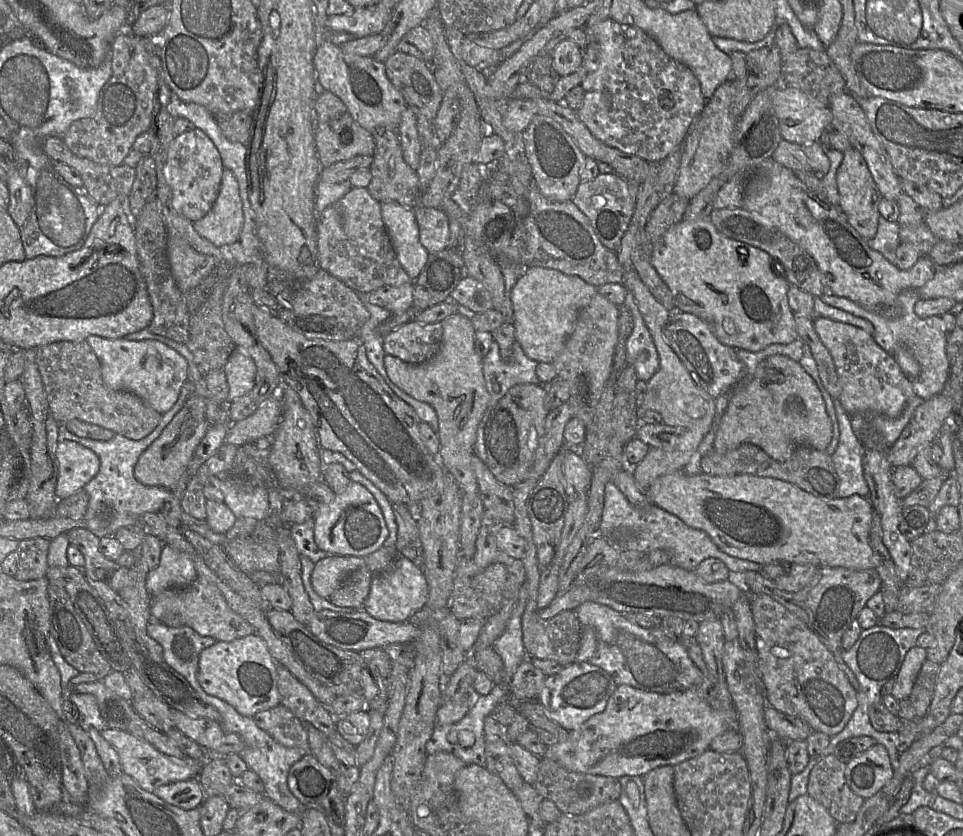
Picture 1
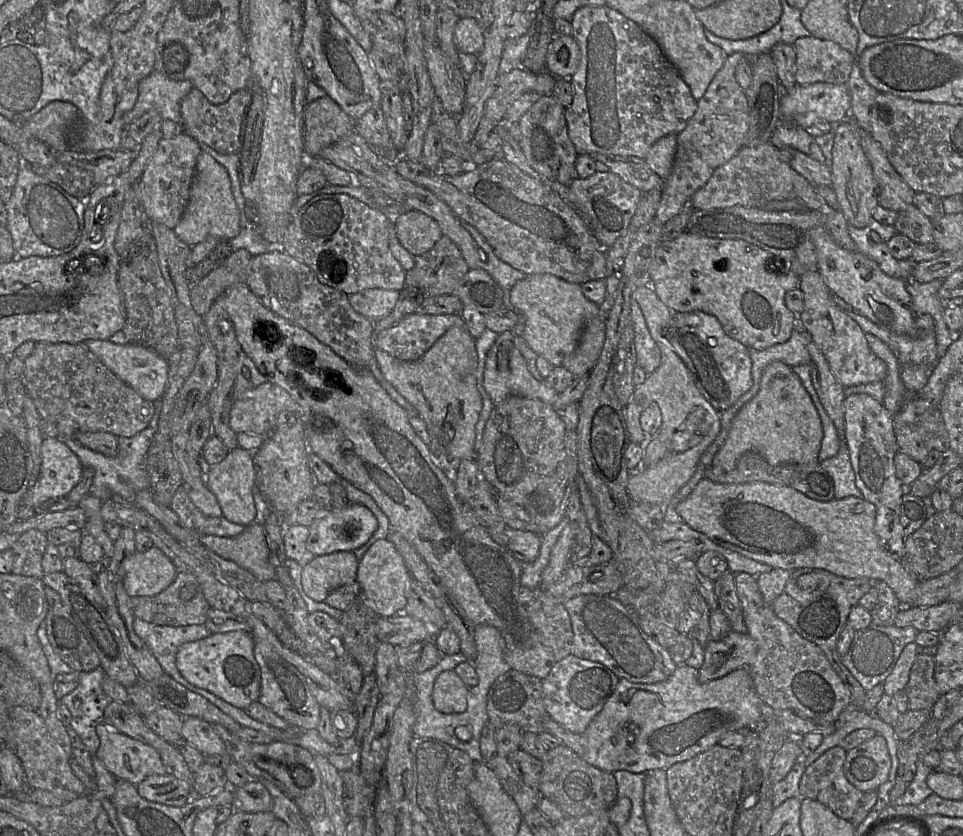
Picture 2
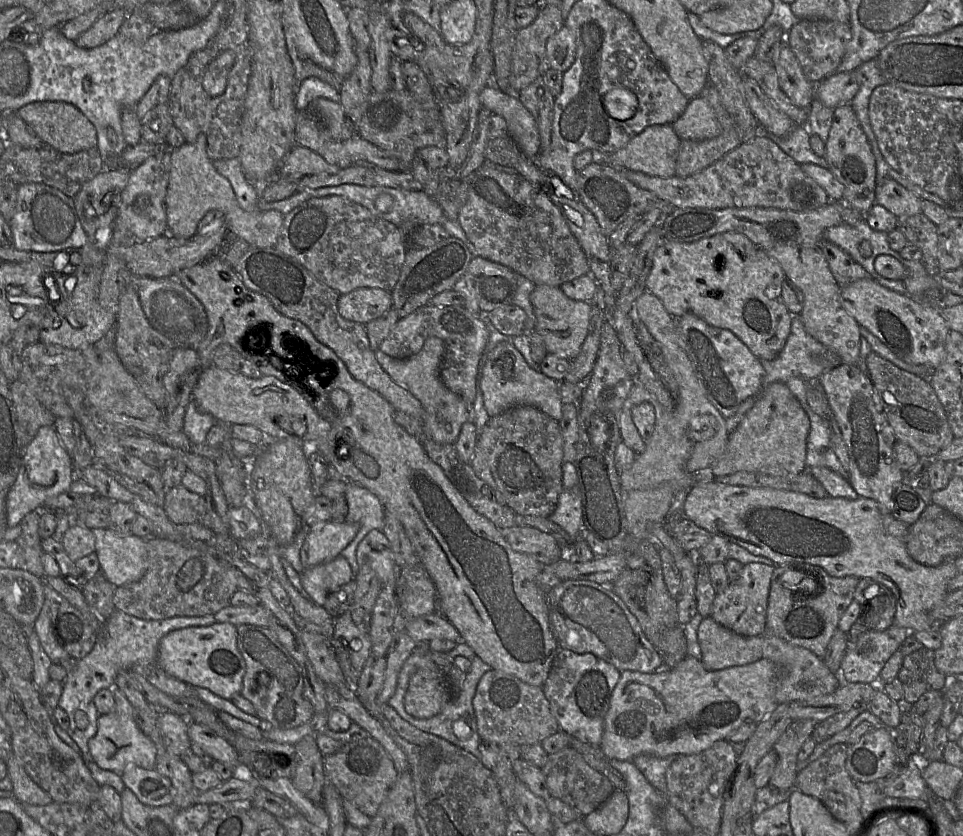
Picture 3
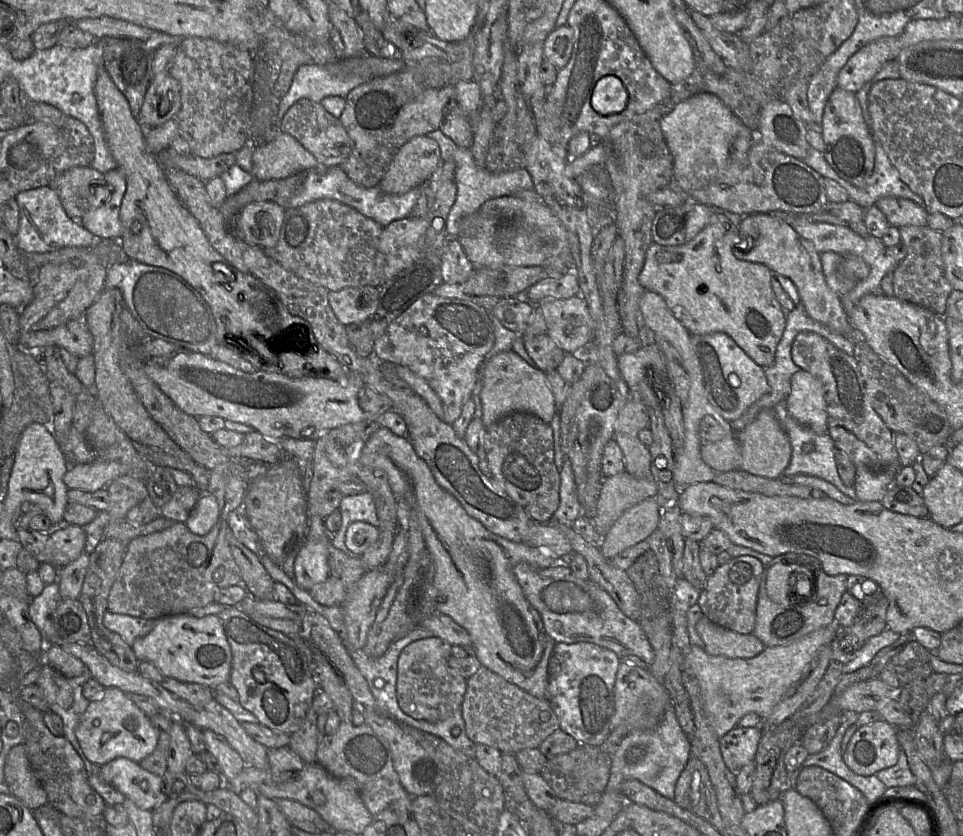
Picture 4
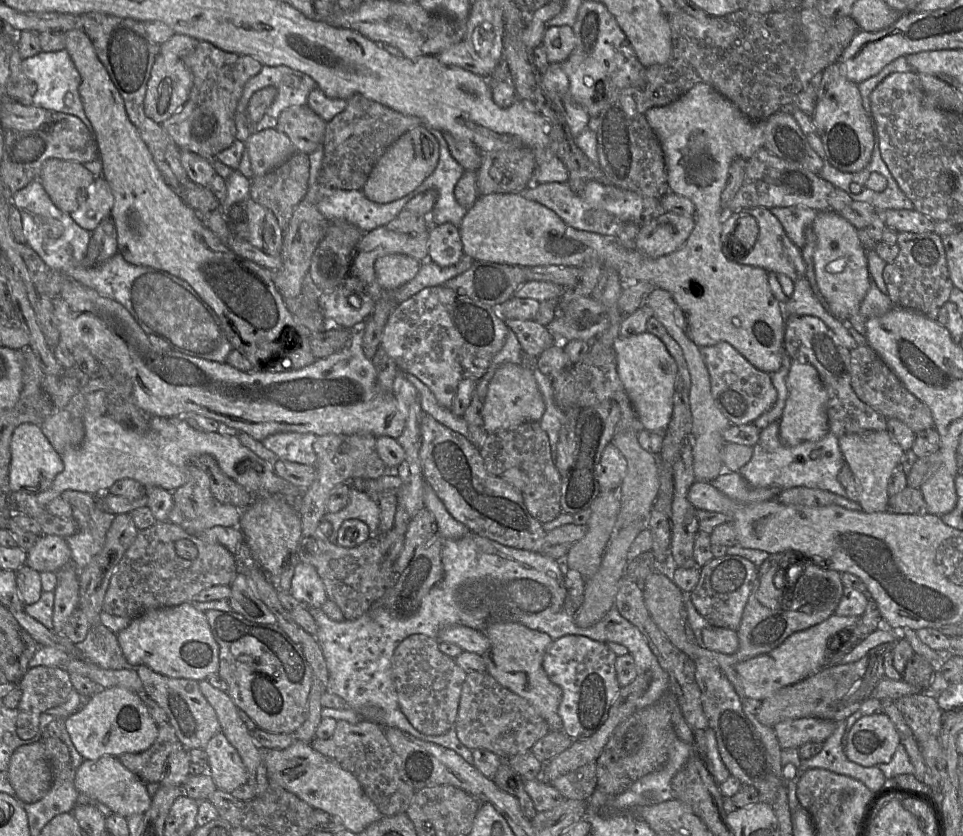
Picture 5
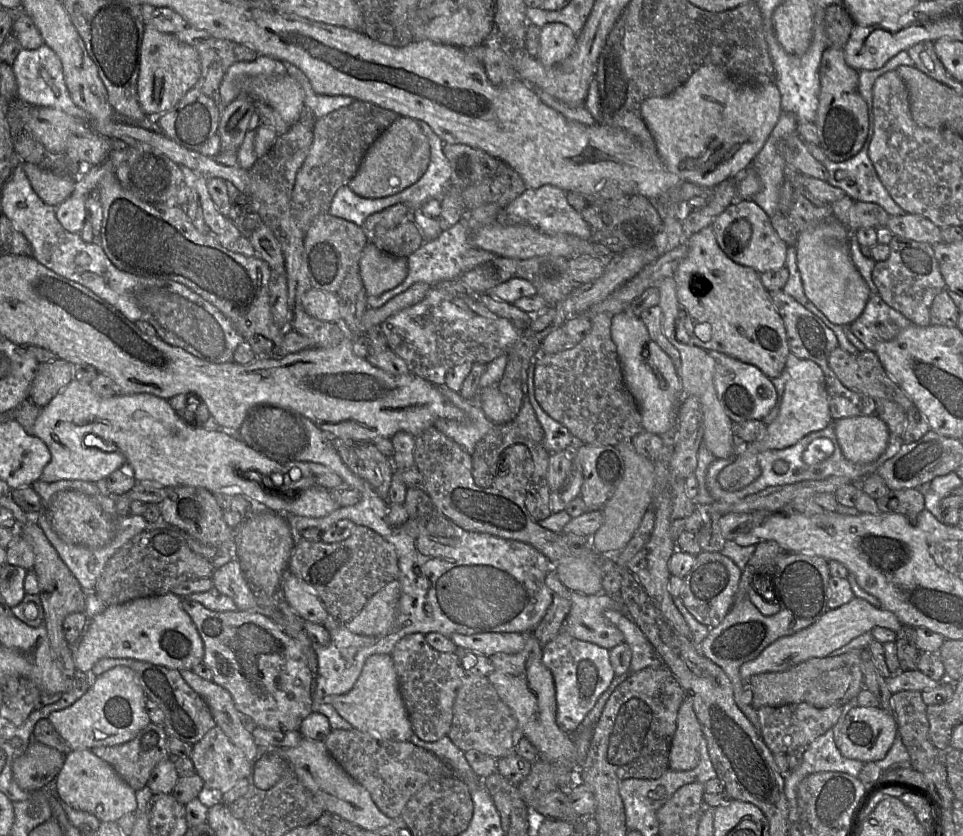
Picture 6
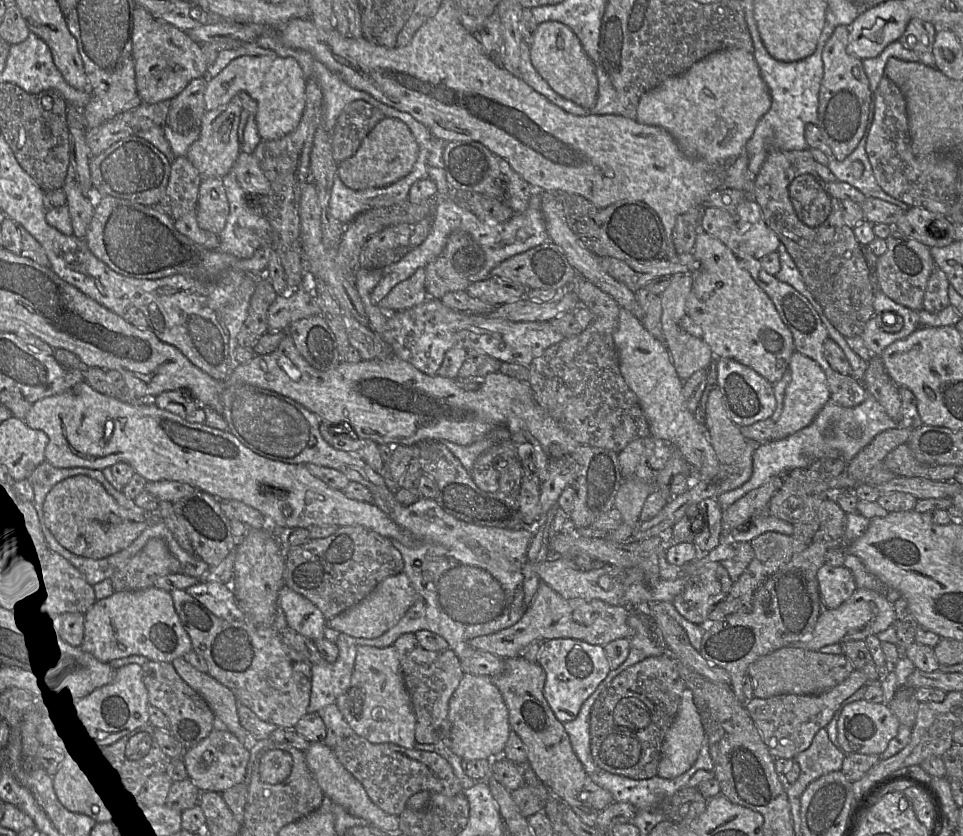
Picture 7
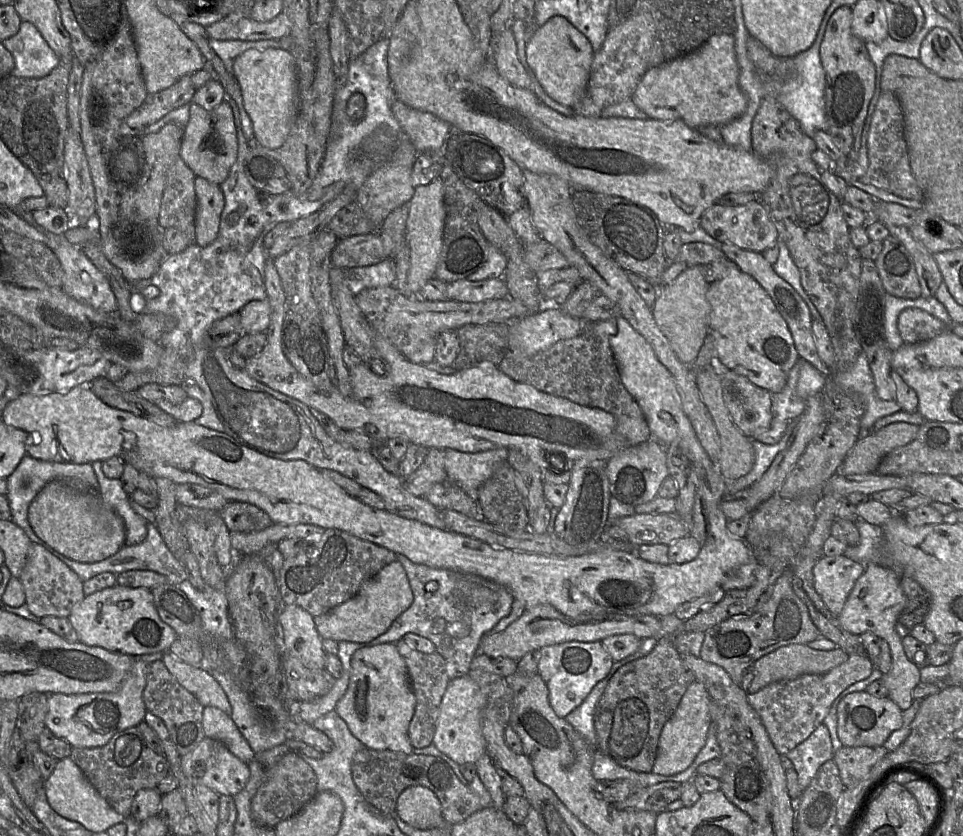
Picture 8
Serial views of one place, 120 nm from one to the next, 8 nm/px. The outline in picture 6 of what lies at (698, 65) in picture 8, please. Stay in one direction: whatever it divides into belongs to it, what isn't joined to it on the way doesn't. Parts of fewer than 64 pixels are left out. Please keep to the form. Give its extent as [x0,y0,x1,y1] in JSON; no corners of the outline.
[641,65,782,188]

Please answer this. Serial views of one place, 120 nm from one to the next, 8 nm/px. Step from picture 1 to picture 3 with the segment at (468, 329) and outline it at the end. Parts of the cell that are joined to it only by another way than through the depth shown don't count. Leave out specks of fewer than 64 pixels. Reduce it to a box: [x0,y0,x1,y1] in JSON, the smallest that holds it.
[375,337,471,445]

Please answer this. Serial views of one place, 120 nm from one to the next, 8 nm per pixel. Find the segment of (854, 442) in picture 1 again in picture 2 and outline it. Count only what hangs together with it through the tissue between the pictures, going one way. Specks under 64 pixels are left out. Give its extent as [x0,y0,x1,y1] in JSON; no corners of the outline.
[820,440,862,499]

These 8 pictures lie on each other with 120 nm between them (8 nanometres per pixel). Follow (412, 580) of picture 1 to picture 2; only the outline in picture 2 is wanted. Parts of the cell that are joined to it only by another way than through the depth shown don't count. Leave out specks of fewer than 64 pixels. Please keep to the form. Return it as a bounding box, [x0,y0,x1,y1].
[357,539,413,617]

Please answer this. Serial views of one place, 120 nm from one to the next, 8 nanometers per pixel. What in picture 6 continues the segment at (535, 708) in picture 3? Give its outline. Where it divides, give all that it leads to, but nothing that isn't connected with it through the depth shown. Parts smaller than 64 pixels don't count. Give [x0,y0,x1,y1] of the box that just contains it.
[447,674,523,759]

